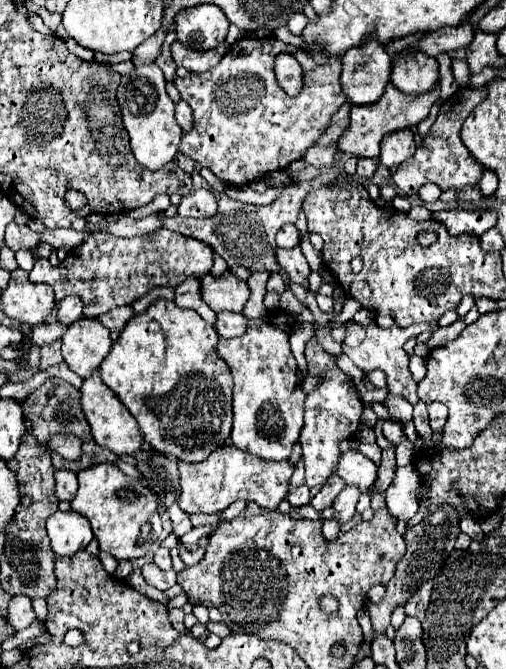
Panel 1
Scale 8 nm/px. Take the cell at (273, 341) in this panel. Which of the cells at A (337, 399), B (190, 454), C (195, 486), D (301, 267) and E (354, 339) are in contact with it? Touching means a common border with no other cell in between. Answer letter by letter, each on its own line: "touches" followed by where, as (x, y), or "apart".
A: touches (303, 417)
B: touches (233, 383)
C: touches (258, 455)
D: apart
E: apart

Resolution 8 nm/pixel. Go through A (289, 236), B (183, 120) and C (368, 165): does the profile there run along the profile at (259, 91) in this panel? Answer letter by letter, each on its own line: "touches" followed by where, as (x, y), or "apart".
A: apart
B: touches (191, 115)
C: apart

